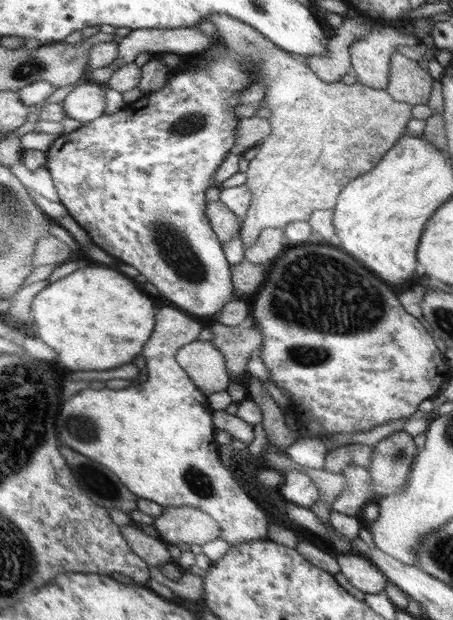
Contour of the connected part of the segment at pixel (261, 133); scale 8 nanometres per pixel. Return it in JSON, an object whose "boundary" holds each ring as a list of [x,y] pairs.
{"boundary":[[[252,116],[240,118],[233,131],[233,151],[242,155],[247,149],[264,139],[270,133],[270,124],[266,118]]]}

